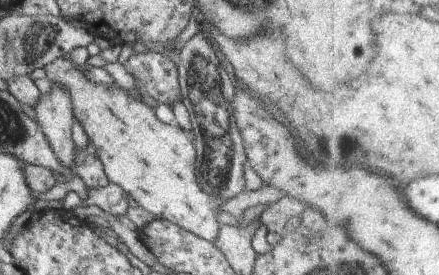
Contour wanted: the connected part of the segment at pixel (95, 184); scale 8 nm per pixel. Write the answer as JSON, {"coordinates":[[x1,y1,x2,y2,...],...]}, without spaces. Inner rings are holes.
{"coordinates":[[88,143,84,151,74,151,74,175,78,175,89,190,96,190,108,184,95,148]]}

